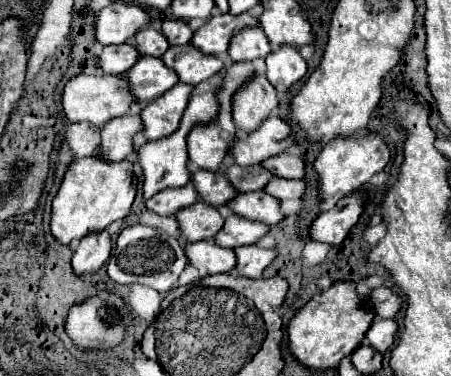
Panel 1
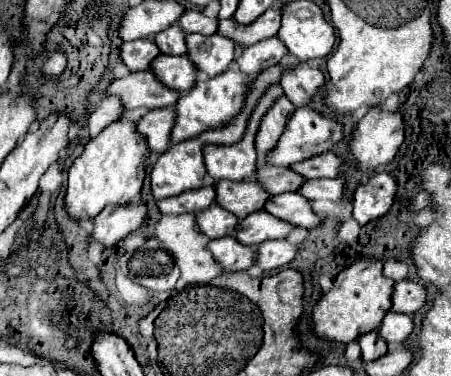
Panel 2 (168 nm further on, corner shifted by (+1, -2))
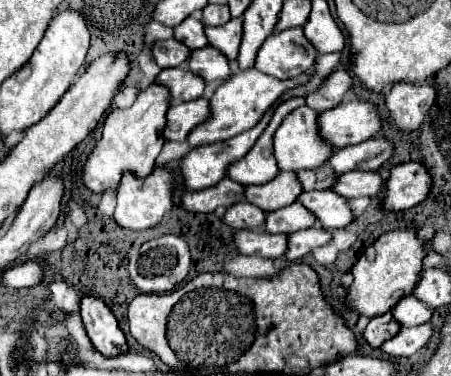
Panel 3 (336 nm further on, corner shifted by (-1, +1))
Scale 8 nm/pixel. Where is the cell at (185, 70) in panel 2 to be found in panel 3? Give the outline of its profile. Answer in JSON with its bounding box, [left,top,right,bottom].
[188,46,232,82]

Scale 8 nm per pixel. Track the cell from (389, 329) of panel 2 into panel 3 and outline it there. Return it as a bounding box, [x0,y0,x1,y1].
[392,296,432,326]

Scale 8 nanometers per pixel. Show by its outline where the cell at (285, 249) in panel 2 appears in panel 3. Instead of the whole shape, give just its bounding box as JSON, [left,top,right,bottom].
[286,228,332,260]

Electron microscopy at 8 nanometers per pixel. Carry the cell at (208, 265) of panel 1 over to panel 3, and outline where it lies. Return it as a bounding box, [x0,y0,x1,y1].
[236,230,288,258]

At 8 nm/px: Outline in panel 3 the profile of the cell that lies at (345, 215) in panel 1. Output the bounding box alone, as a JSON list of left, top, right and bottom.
[382,162,432,210]

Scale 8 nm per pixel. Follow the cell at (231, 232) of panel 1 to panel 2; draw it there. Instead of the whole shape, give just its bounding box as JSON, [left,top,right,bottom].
[234,211,292,245]

